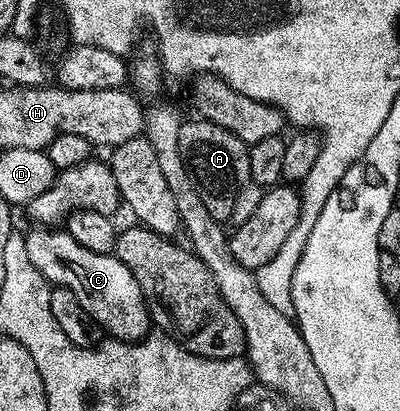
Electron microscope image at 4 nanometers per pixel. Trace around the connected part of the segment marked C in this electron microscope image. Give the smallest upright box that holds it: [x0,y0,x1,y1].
[25,227,151,342]

